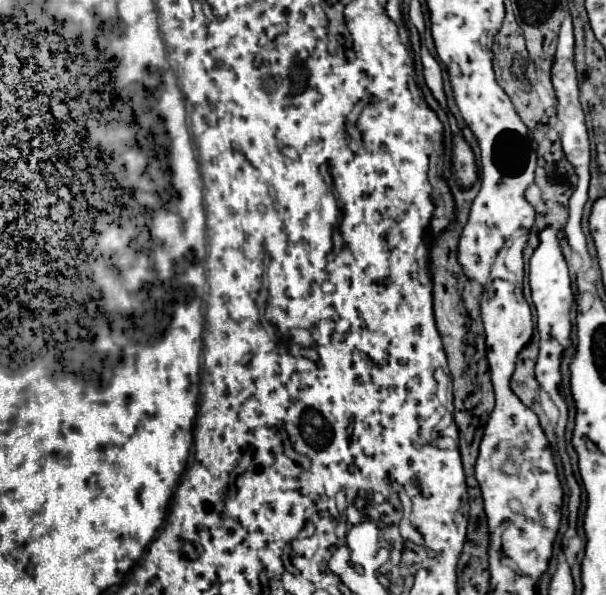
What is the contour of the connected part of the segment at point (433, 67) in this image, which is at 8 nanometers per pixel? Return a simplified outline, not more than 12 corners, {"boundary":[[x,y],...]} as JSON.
{"boundary":[[425,45],[421,49],[427,87],[447,105],[442,69]]}

